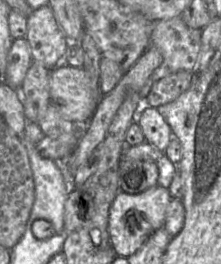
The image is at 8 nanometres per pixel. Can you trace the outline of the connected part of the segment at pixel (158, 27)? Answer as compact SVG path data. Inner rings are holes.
M180 16L156 21L150 45L159 50L163 61L141 89L142 102L154 82L180 70L194 70L201 47L201 36L202 30L188 27Z

